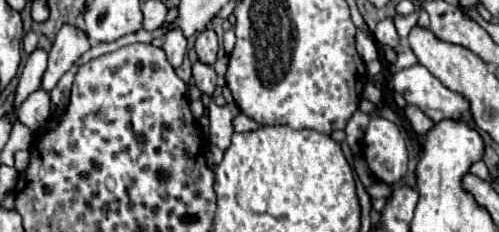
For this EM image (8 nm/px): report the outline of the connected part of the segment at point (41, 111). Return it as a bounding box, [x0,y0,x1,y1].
[19,90,51,132]

